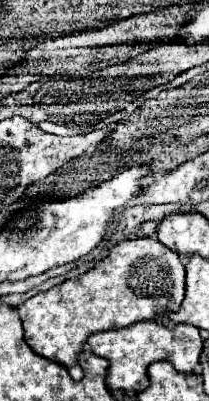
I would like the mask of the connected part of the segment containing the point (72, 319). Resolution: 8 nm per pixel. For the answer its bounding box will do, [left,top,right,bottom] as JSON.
[17,239,185,381]

